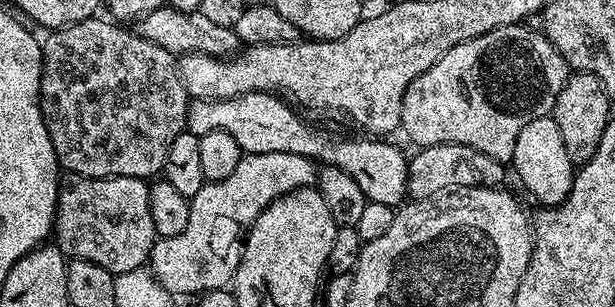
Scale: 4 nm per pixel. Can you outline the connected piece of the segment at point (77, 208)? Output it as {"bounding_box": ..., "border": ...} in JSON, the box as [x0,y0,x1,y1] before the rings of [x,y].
{"bounding_box":[53,176,158,275],"border":[[[74,176],[72,180],[70,185],[62,184],[57,195],[56,216],[53,218],[57,248],[66,258],[99,263],[99,267],[114,275],[142,268],[149,260],[154,241],[158,240],[155,223],[151,219],[146,182],[139,177]]]}

